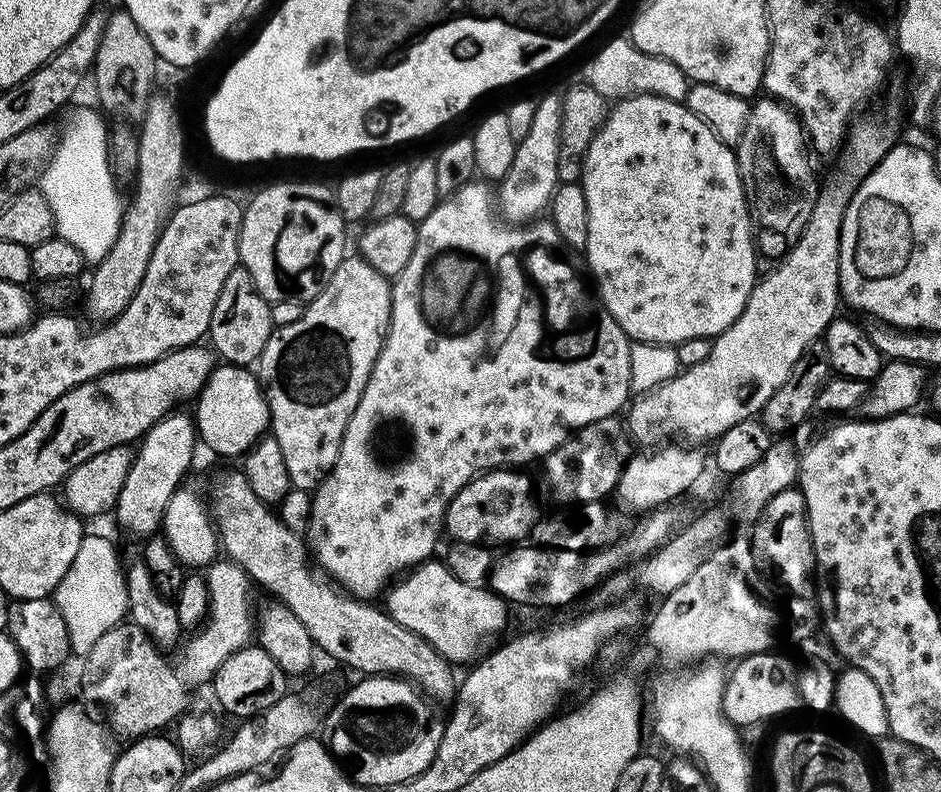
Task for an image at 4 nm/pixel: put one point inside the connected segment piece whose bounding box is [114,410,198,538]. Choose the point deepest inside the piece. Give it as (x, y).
(165, 453)

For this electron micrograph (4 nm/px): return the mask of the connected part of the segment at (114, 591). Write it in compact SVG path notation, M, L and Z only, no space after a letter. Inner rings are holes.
M85 535L70 570L66 570L54 593L56 609L66 622L70 649L75 655L77 652L77 657L87 656L90 650L94 650L94 642L98 642L106 630L125 619L128 610L125 575L122 564L120 568L120 556L115 546L104 536Z

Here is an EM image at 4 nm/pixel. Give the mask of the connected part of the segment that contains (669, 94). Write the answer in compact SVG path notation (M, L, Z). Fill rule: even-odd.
M631 39L612 40L596 52L588 64L586 82L610 102L627 100L629 96L665 96L671 100L687 101L690 81L674 62L661 56L646 54Z

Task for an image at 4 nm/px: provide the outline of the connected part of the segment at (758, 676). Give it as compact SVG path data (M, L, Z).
M773 650L745 656L739 661L736 669L727 673L724 682L724 697L722 706L724 707L724 717L732 724L743 726L743 724L756 724L767 721L767 714L789 710L792 704L797 704L800 709L811 710L816 714L824 714L827 708L831 709L836 695L836 676L833 669L825 663L804 662L799 664L792 656L783 656L783 651Z

